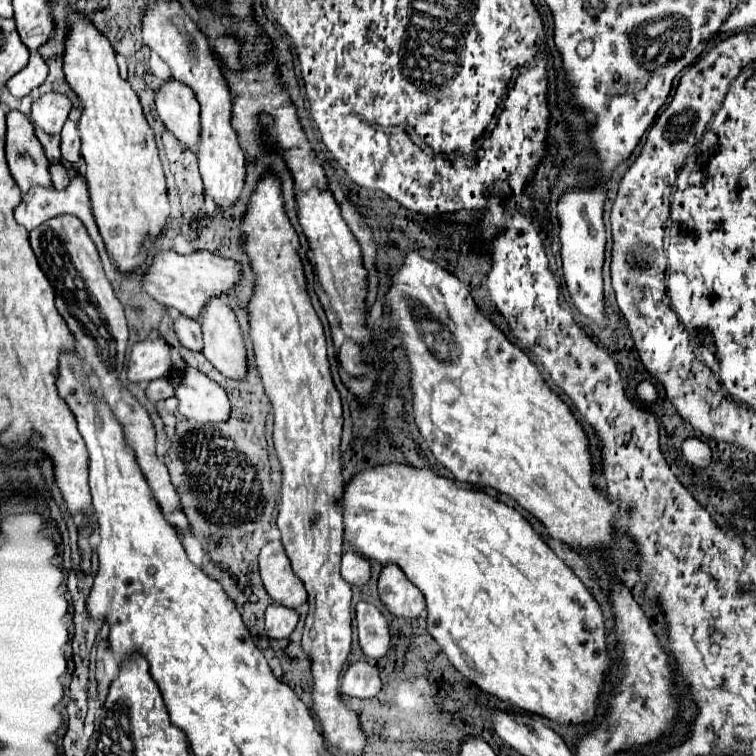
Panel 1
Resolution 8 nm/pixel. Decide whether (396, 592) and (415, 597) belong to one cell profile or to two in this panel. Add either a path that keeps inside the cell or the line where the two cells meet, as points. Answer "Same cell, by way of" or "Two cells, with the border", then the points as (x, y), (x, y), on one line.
Same cell, by way of (406, 585)

